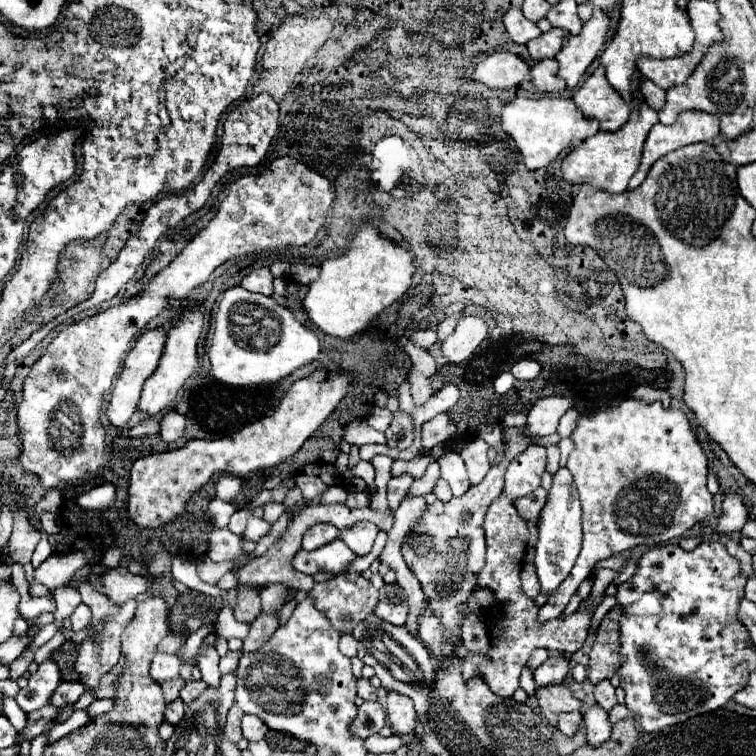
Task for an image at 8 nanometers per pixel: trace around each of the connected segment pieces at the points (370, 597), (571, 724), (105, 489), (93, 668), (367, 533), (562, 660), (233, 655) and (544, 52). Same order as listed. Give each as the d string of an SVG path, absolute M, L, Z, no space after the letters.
M337 574L335 578L315 584L315 588L309 592L309 596L315 600L315 608L325 612L327 618L331 620L331 624L339 630L339 632L353 632L353 628L363 622L373 608L377 606L377 590L373 588L373 584L369 580L365 580L361 574Z
M565 712L565 714L559 714L557 728L561 734L573 736L579 728L579 722L581 722L581 712Z
M109 482L101 484L101 486L85 492L85 494L79 494L75 500L85 510L103 510L103 508L111 506L115 500L115 486Z
M79 578L79 580L81 580L81 586L79 586L81 600L91 608L93 616L91 616L91 624L89 624L91 634L81 642L81 646L77 650L77 660L75 660L75 668L73 670L79 674L79 682L83 682L87 688L95 688L99 684L101 676L111 672L111 668L119 662L119 654L121 654L119 636L125 630L125 626L129 624L129 620L133 618L137 602L125 602L125 604L117 606L107 596L95 592L83 578Z
M361 522L361 524L355 524L353 528L349 530L343 530L339 534L339 538L357 554L357 556L367 556L373 548L373 542L375 542L375 536L377 536L377 526L371 524L371 522Z
M565 656L547 658L547 660L535 670L535 684L537 684L537 686L561 684L567 674L569 674L569 658L565 658Z
M227 652L223 658L221 658L221 674L227 674L227 672L233 672L237 668L237 662L239 662L239 656L241 652Z
M551 28L549 32L541 34L539 38L527 42L527 50L529 56L533 60L545 60L545 58L553 58L559 50L561 50L561 40L567 32L559 30L559 28Z

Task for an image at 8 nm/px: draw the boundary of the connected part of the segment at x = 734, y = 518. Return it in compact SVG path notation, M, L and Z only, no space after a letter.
M727 490L725 498L723 498L723 510L721 510L717 532L721 532L721 534L739 532L747 520L749 520L749 512L747 512L747 506L743 504L741 496L737 492Z

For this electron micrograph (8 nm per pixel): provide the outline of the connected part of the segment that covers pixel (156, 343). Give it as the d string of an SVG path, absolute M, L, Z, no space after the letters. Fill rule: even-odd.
M153 328L153 330L147 330L143 332L135 346L129 350L125 362L123 362L123 368L121 368L121 376L119 380L113 384L113 392L111 392L111 402L107 406L107 418L109 418L109 424L117 426L117 428L123 428L131 416L135 414L137 410L137 402L139 402L139 396L141 396L141 388L143 388L143 382L155 372L157 364L159 364L159 356L163 352L163 340L165 338L165 330L163 328Z

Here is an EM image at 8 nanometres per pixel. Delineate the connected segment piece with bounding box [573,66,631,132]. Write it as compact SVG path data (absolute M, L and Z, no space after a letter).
M599 66L585 82L579 86L579 90L573 94L575 104L589 116L597 118L601 124L601 130L613 132L619 130L631 114L631 106L615 94L613 86L605 78L603 66Z

